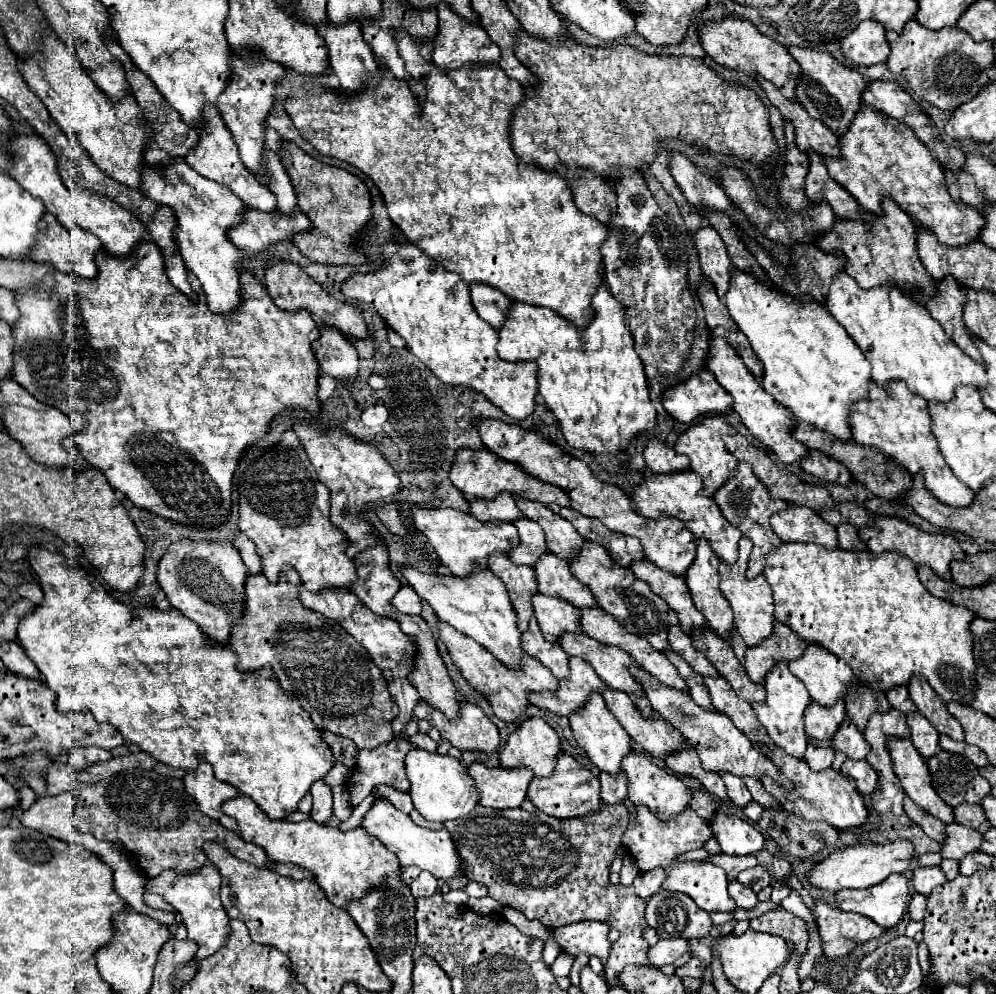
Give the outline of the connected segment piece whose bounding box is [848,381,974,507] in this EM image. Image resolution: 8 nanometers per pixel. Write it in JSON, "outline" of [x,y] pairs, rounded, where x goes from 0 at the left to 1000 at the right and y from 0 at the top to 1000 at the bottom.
{"outline":[[[873,383],[871,401],[861,403],[855,409],[855,420],[851,420],[851,426],[855,432],[857,444],[882,450],[886,456],[906,466],[912,472],[912,476],[926,474],[930,490],[938,496],[942,504],[956,510],[974,508],[978,502],[976,492],[972,492],[972,488],[968,488],[950,468],[940,448],[940,440],[934,434],[932,405],[924,397],[916,395],[912,387],[908,387],[908,383],[896,383],[896,387],[892,389],[894,389],[892,395],[888,395],[888,391],[884,391],[878,383]]]}

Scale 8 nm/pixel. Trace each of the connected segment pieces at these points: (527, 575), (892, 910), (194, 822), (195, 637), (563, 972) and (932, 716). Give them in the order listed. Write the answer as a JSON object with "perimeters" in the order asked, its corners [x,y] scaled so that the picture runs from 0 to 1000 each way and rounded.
{"perimeters":[[[[498,556],[498,560],[494,560],[494,570],[490,570],[490,572],[494,572],[494,576],[506,585],[514,611],[518,613],[520,633],[528,635],[530,625],[536,619],[534,599],[540,597],[536,572],[530,572],[530,568],[516,568],[510,560],[500,558],[500,556]]],[[[896,878],[884,890],[869,894],[845,894],[837,902],[841,914],[863,919],[884,933],[894,935],[908,921],[914,904],[914,890],[908,878]]],[[[129,774],[98,788],[82,788],[74,830],[82,838],[92,838],[98,846],[122,848],[135,858],[149,882],[173,872],[181,876],[201,874],[207,868],[203,848],[219,844],[229,850],[233,844],[233,836],[197,814],[197,806],[189,802],[183,784],[165,782],[153,774]]],[[[30,550],[28,554],[28,564],[34,572],[34,576],[38,578],[38,587],[42,591],[44,603],[40,609],[36,609],[30,617],[26,617],[20,623],[18,629],[18,647],[22,649],[22,653],[26,655],[26,659],[36,667],[36,671],[40,673],[40,677],[44,679],[48,691],[52,695],[56,695],[56,711],[64,717],[78,717],[82,713],[88,713],[94,723],[98,727],[112,727],[124,743],[129,743],[131,747],[141,749],[143,756],[153,758],[155,764],[165,766],[173,772],[185,772],[185,774],[197,774],[199,772],[199,762],[205,762],[213,772],[215,772],[215,780],[221,786],[227,786],[231,790],[235,790],[241,798],[249,800],[261,814],[265,814],[265,818],[271,824],[285,824],[289,818],[297,816],[299,806],[311,796],[311,790],[319,784],[323,784],[331,774],[333,774],[333,756],[329,754],[329,749],[323,745],[321,735],[317,733],[317,729],[313,727],[311,719],[301,711],[299,703],[285,695],[279,687],[279,683],[275,681],[275,677],[267,671],[267,677],[261,679],[253,679],[253,681],[245,681],[245,675],[241,675],[237,671],[237,657],[233,657],[233,653],[225,653],[225,649],[209,649],[209,641],[203,639],[203,633],[199,633],[197,627],[193,627],[191,623],[187,623],[179,613],[169,613],[169,615],[161,615],[159,611],[137,611],[137,609],[127,609],[127,607],[118,607],[108,593],[98,587],[98,582],[94,582],[92,578],[88,578],[82,570],[72,570],[70,564],[60,558],[60,556],[50,556],[44,550]]],[[[562,959],[560,961],[560,965],[556,967],[556,971],[554,971],[554,979],[558,981],[558,983],[570,983],[570,979],[572,979],[572,975],[574,975],[574,969],[576,969],[576,961],[572,961],[572,959]]],[[[918,679],[916,685],[912,687],[914,703],[920,707],[920,713],[928,717],[928,721],[944,735],[956,741],[958,745],[968,745],[968,735],[966,729],[952,717],[948,705],[944,705],[944,699],[928,685],[928,681]]]]}

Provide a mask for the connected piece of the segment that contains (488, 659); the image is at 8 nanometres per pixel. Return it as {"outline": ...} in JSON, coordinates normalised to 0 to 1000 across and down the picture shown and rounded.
{"outline":[[[440,623],[440,637],[442,637],[442,643],[446,645],[446,649],[450,651],[450,657],[454,661],[456,669],[462,673],[464,681],[472,687],[474,693],[478,693],[482,699],[486,699],[490,703],[496,719],[502,721],[504,725],[514,727],[526,719],[526,715],[530,711],[530,697],[532,695],[546,695],[546,693],[556,695],[556,693],[560,693],[560,689],[558,689],[560,683],[554,679],[554,675],[548,673],[542,665],[538,665],[530,657],[526,657],[522,673],[512,673],[512,671],[504,669],[494,657],[490,657],[482,647],[474,645],[466,637],[454,633],[448,625]]]}

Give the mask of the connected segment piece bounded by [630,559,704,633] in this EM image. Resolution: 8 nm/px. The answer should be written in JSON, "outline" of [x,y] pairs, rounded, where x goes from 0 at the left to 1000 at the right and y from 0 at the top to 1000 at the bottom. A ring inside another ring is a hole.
{"outline":[[[635,564],[633,572],[645,585],[649,585],[659,599],[663,599],[681,619],[683,631],[693,637],[697,631],[707,631],[707,621],[697,611],[691,589],[685,580],[679,580],[671,574],[665,574],[655,564]]]}

